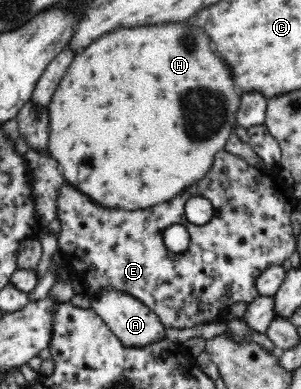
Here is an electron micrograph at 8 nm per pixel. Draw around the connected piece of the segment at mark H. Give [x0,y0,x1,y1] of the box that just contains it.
[47,24,241,211]

